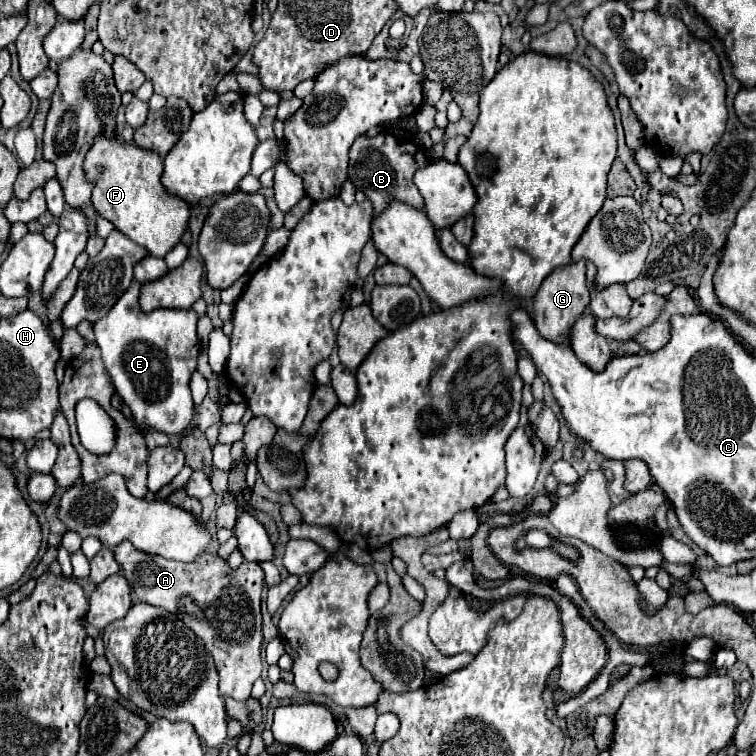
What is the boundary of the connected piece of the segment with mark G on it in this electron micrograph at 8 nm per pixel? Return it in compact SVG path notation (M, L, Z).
M585 260L569 262L557 270L553 270L543 284L539 286L537 294L533 296L533 310L535 310L535 326L543 338L553 342L569 340L569 330L575 318L587 308L587 288L585 288Z

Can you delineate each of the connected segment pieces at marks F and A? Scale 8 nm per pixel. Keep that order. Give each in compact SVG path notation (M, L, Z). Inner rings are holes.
M99 136L85 158L85 172L89 178L97 178L91 202L99 216L107 218L123 236L141 244L155 258L165 258L181 240L189 226L189 204L165 190L161 184L163 160L151 152L141 150L135 144L123 144L117 138Z
M129 540L115 548L115 560L141 602L175 614L203 640L221 678L221 696L245 702L251 694L253 682L261 676L261 590L265 574L259 562L245 560L239 568L231 568L227 560L207 552L201 554L201 558L183 564L145 554ZM219 612L225 612L223 616L227 618L221 620Z

